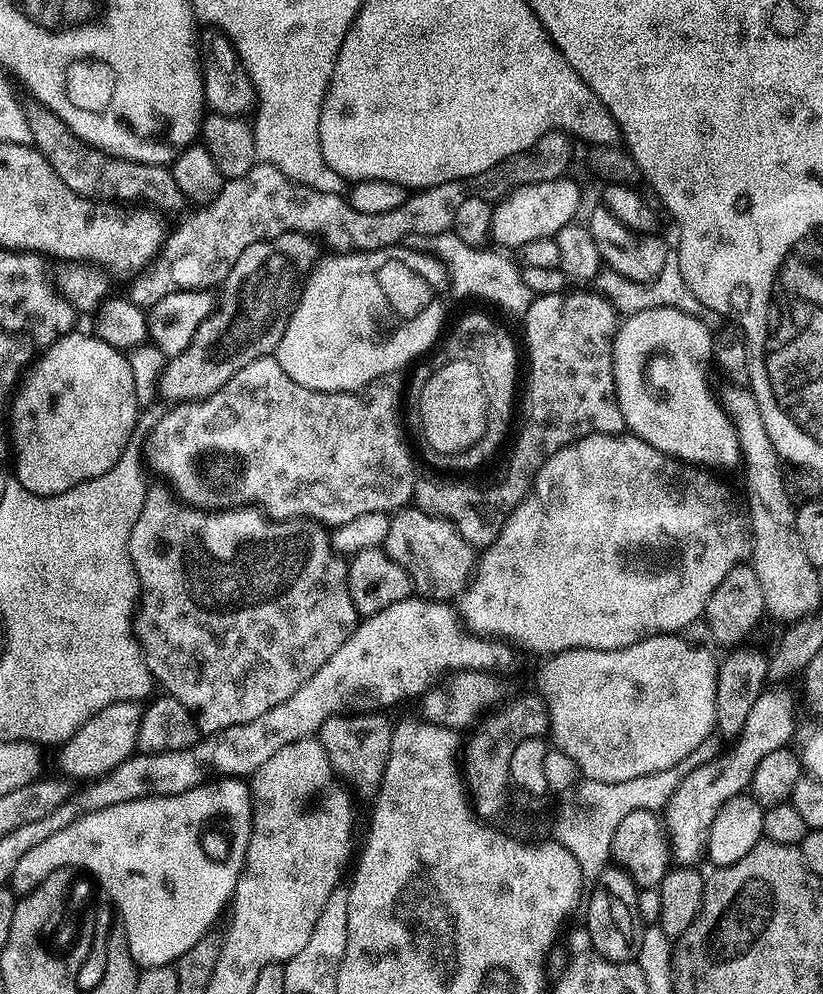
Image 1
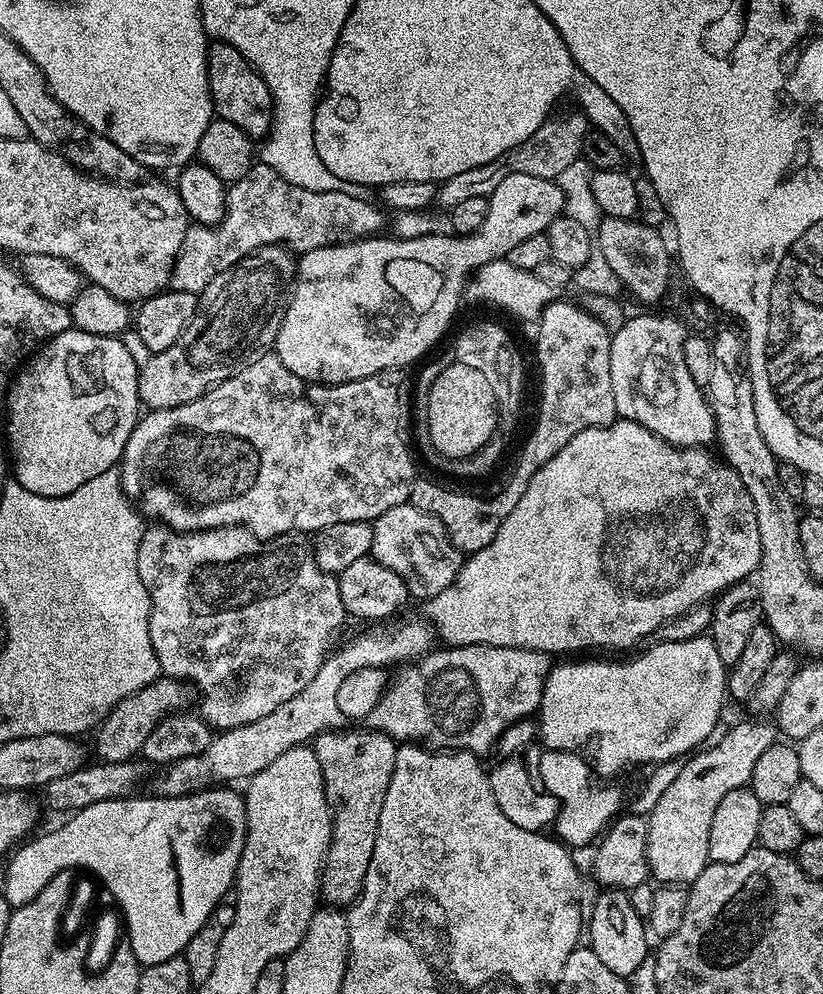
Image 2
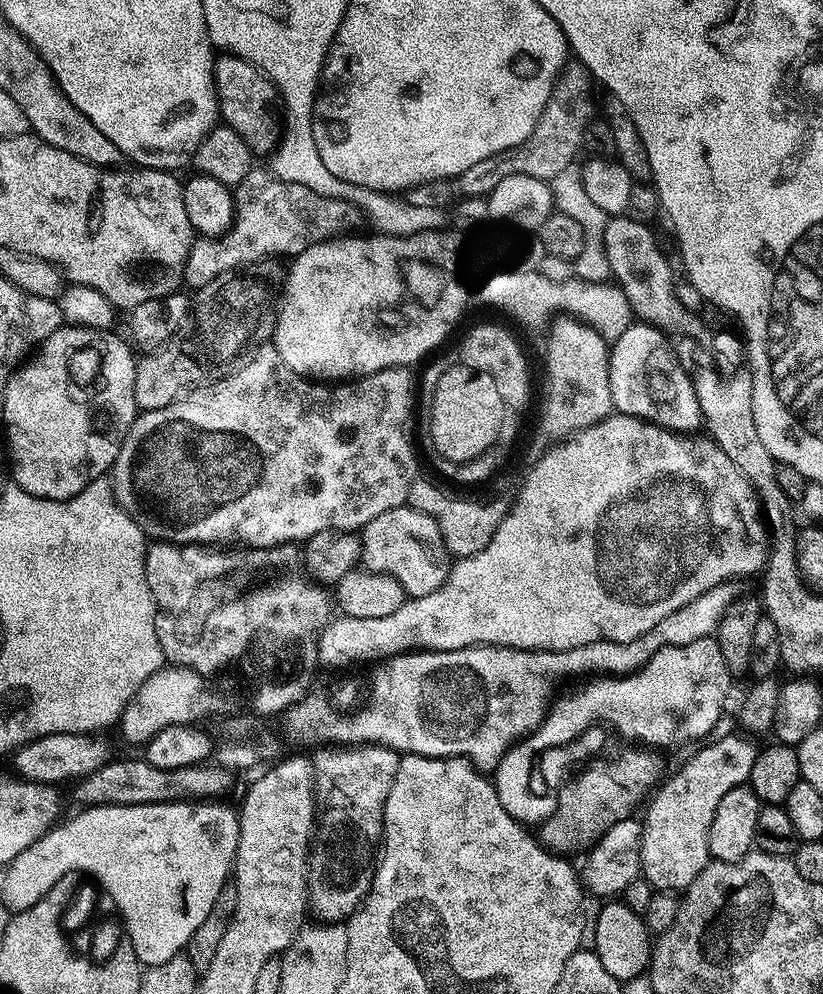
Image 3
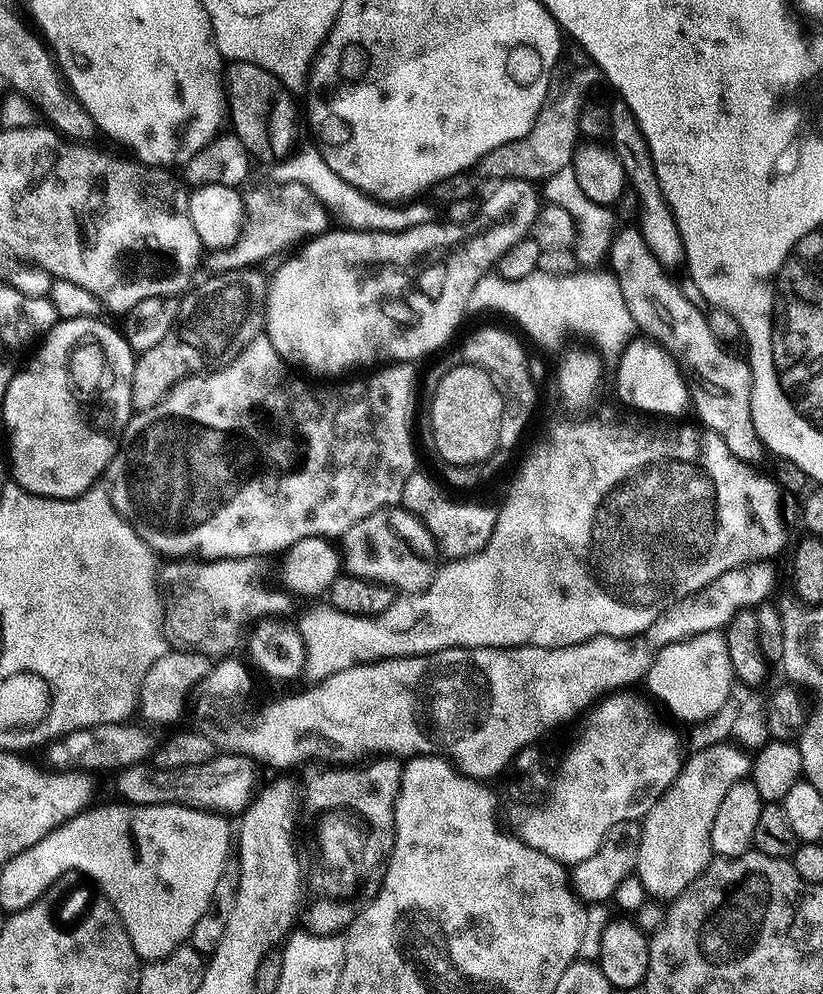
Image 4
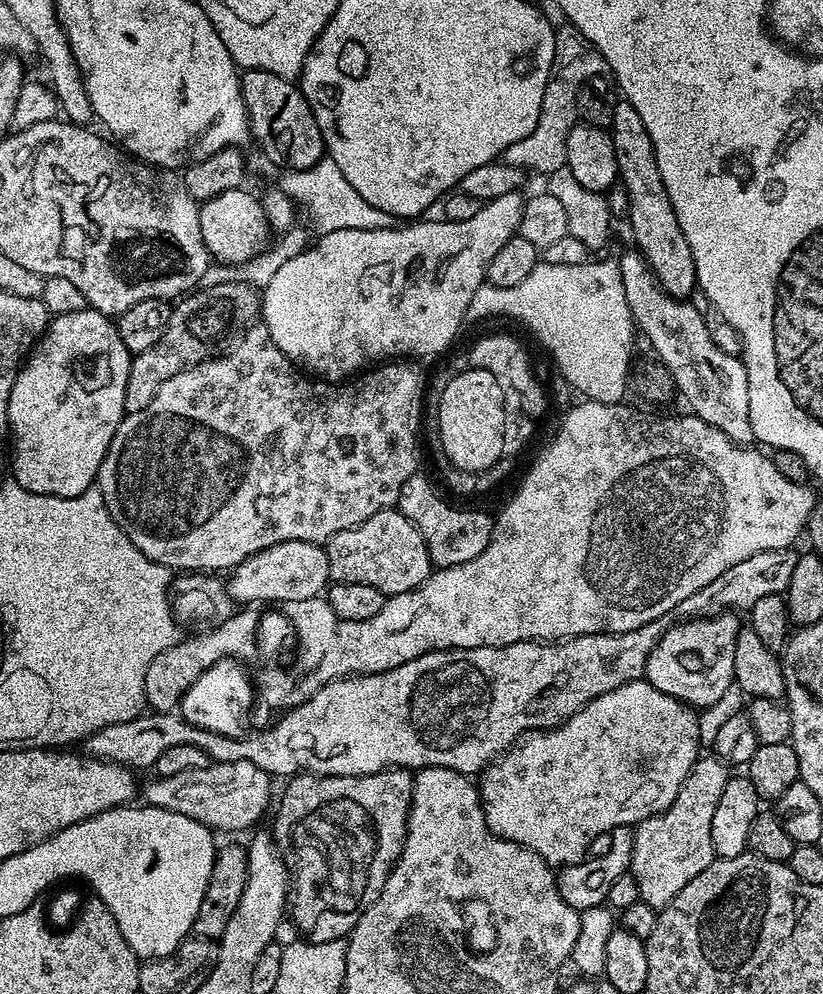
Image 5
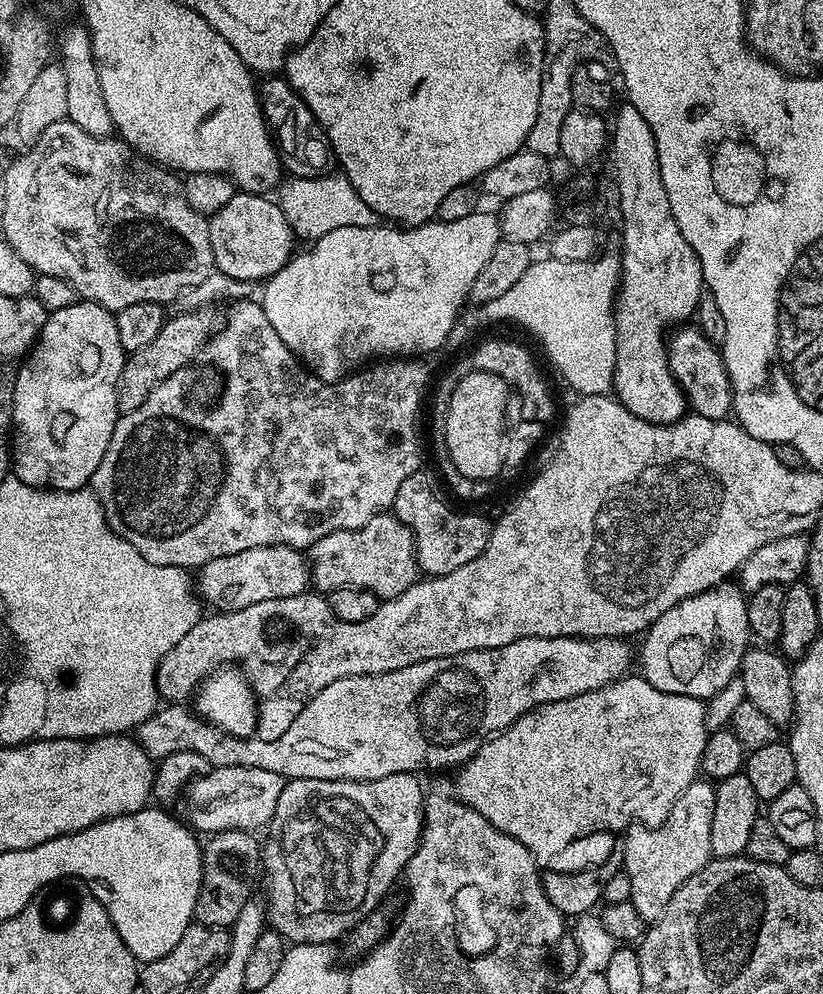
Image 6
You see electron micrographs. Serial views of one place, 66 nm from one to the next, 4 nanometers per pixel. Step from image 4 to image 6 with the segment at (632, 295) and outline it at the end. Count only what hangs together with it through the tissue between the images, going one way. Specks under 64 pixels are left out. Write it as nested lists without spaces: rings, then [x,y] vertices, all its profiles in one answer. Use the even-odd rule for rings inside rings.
[[[680,326],[667,337],[668,365],[676,385],[684,392],[685,401],[691,411],[702,418],[725,419],[732,409],[732,383],[726,374],[721,349],[716,348],[692,326]],[[676,332],[676,333],[675,333]]]

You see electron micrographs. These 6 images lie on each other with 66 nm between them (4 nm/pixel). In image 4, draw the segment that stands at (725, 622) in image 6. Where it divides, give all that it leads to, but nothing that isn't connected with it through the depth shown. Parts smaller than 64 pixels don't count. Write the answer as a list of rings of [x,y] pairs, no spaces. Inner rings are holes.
[[[719,631],[688,637],[680,643],[666,646],[659,652],[644,680],[676,717],[689,724],[699,724],[712,717],[731,699],[732,684],[736,679],[726,640]]]

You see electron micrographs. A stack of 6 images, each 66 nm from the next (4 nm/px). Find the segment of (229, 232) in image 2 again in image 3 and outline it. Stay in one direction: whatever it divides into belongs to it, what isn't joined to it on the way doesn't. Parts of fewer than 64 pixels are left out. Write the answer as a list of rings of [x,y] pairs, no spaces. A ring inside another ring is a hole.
[[[253,167],[241,184],[234,188],[234,223],[221,238],[200,238],[193,243],[186,284],[195,290],[206,286],[218,274],[237,271],[240,264],[252,264],[263,256],[295,258],[310,246],[339,237],[348,224],[349,205],[326,198],[310,186],[278,180],[271,171]]]

